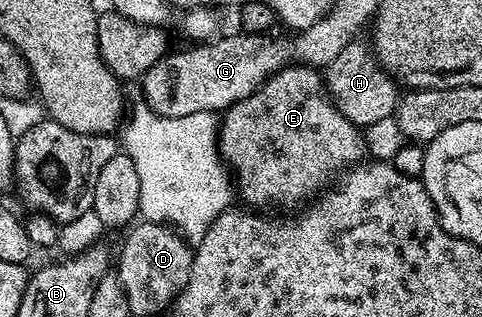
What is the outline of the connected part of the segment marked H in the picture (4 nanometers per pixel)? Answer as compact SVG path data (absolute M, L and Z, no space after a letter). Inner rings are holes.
M357 40L346 44L338 56L323 71L324 89L333 102L355 126L366 128L378 120L386 120L396 113L396 103L400 101L401 91L398 83L379 62L367 41Z

